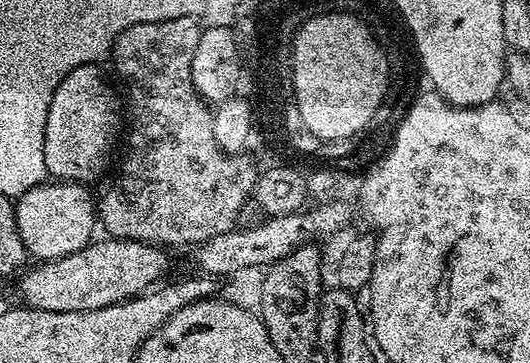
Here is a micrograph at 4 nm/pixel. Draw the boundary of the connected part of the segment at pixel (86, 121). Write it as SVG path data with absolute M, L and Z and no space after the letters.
M91 63L71 69L71 73L59 81L59 89L55 89L51 97L43 137L43 161L46 172L54 180L93 185L108 167L110 170L117 126L120 123L122 126L123 119L117 116L117 99L108 81L101 76L101 69Z

